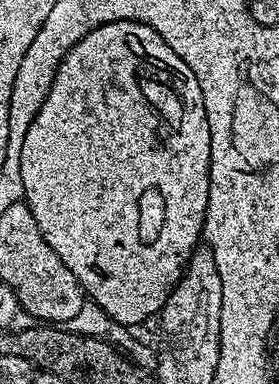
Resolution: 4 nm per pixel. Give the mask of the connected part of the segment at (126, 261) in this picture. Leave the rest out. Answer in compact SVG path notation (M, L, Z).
M112 21L106 25L95 27L90 33L85 33L83 39L79 39L79 43L75 43L71 47L71 51L67 51L67 55L55 71L55 79L51 83L51 91L47 91L47 99L43 99L43 107L39 107L27 135L23 135L23 147L21 148L21 174L23 175L23 191L25 192L23 199L28 205L31 215L35 215L35 223L39 223L39 231L43 235L43 239L47 239L47 247L51 247L55 251L55 255L59 255L63 259L63 263L67 263L71 275L75 275L75 279L91 298L92 304L99 305L112 321L117 321L120 325L141 327L146 324L145 320L148 317L156 318L160 314L161 309L167 303L169 292L177 286L177 280L185 271L185 264L189 262L194 249L198 248L199 242L202 240L207 199L209 198L208 162L211 159L211 131L207 127L207 111L203 107L203 99L200 95L199 79L194 72L151 27L137 21Z

